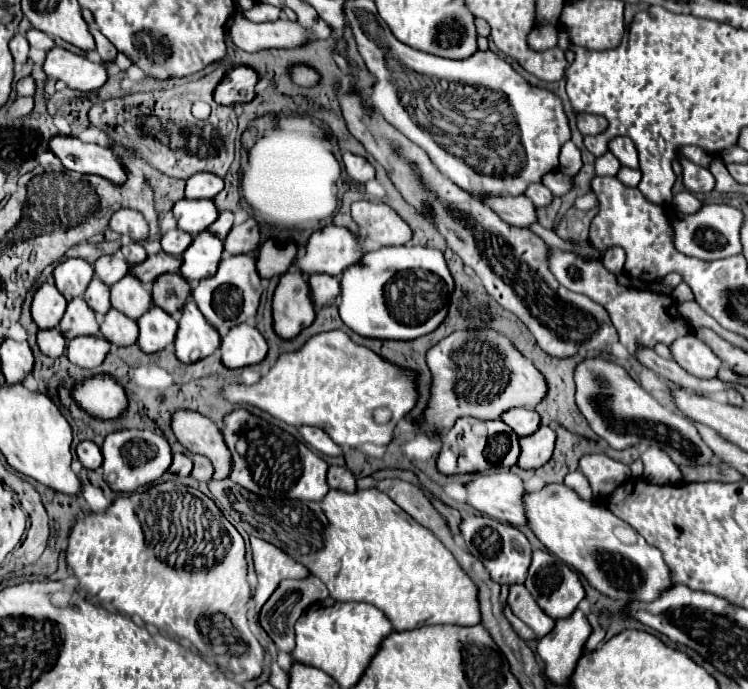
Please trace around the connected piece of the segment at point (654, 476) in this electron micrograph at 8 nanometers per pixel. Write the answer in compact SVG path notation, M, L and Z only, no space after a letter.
M649 447L643 455L641 455L643 463L645 463L645 473L643 477L649 479L655 485L675 485L675 483L683 483L683 477L677 469L677 465L671 461L671 457L667 453L663 453L661 449Z

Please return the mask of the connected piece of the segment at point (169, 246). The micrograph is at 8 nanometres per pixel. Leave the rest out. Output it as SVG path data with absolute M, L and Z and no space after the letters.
M173 229L173 231L167 231L163 237L161 237L161 247L165 253L171 253L175 257L181 257L183 251L191 245L193 241L193 235L181 231L181 229Z

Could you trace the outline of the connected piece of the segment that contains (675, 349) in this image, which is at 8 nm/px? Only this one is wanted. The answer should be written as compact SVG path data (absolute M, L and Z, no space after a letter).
M693 333L687 337L681 337L679 341L673 341L669 345L673 361L685 369L687 373L701 377L701 379L713 379L723 363L719 363L719 357Z

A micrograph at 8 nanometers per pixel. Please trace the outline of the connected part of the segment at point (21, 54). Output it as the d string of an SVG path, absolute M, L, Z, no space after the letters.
M15 35L11 41L9 41L9 49L13 53L13 59L15 63L25 63L27 61L27 53L29 53L29 43L23 35Z

